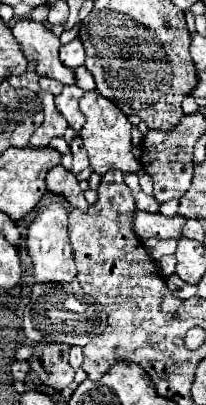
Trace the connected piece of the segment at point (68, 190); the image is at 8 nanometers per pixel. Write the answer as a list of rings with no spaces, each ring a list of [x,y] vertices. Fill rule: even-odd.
[[[55,165],[49,173],[47,173],[47,189],[53,191],[53,193],[61,193],[69,199],[69,203],[81,211],[87,211],[89,209],[89,203],[79,187],[79,181],[77,177],[67,171],[65,167],[61,165]]]

